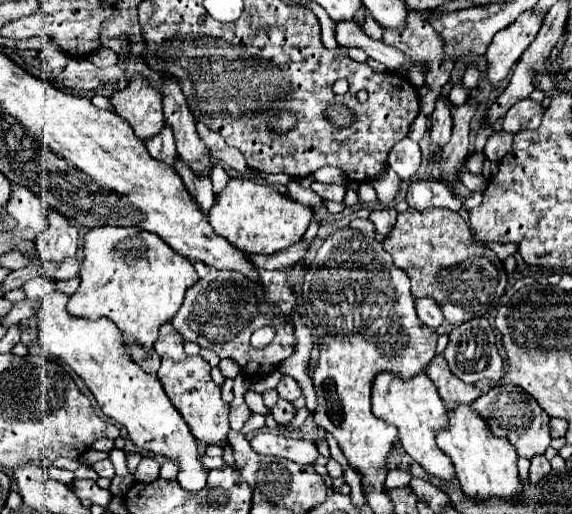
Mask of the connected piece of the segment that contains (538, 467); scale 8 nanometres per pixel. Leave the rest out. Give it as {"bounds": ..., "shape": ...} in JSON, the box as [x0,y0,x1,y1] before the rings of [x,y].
{"bounds":[529,455,551,485],"shape":[[[537,455],[531,459],[531,471],[529,471],[529,481],[531,485],[537,485],[541,479],[545,479],[551,473],[551,465],[545,459],[545,455]]]}

